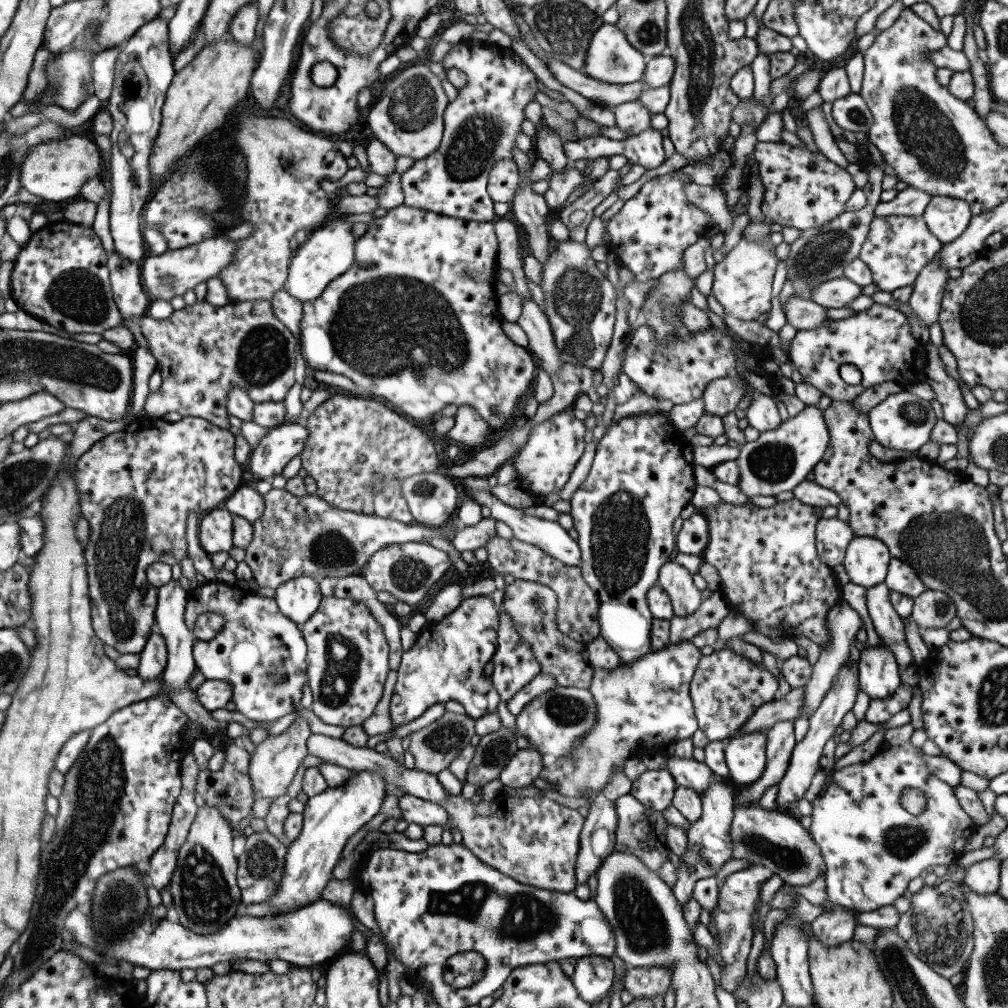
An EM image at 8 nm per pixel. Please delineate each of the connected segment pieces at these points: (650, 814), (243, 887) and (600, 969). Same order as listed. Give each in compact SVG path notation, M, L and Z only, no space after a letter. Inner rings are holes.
M629 793L615 799L614 809L617 815L617 830L614 835L614 850L617 852L630 853L651 871L657 873L659 867L668 860L668 848L664 839L667 823L661 811L654 811L643 806Z
M267 831L246 832L243 837L243 851L238 855L236 868L236 883L240 890L242 904L257 904L265 902L269 896L278 891L282 877L286 846Z
M581 957L576 959L569 977L577 994L591 1004L609 992L613 984L613 963L609 957Z

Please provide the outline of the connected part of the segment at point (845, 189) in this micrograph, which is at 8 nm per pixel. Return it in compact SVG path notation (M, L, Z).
M757 142L753 151L752 157L758 165L758 176L763 187L759 209L765 218L774 220L777 224L793 226L800 231L823 226L844 212L845 203L856 189L851 176L842 166L827 160L821 153L809 152L805 144L801 149L784 142Z

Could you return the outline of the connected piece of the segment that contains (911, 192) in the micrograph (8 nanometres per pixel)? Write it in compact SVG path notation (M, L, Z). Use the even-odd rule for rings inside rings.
M905 187L903 190L897 191L896 197L890 202L879 202L873 209L873 218L920 216L929 200L931 197L927 195L927 192Z

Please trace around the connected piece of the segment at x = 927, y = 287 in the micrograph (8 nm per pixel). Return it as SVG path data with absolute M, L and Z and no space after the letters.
M937 252L911 284L912 291L906 304L927 327L937 320L947 279L947 270L938 263Z

